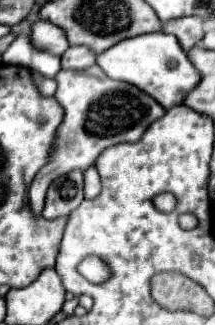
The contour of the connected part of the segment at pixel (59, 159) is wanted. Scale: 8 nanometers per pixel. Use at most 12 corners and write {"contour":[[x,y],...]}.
{"contour":[[99,67],[57,73],[65,111],[29,187],[43,211],[59,175],[135,143],[165,109]]}

